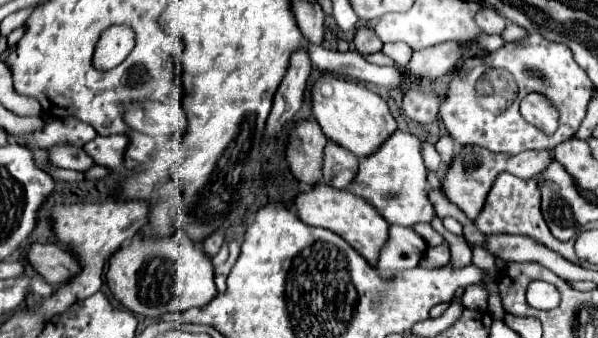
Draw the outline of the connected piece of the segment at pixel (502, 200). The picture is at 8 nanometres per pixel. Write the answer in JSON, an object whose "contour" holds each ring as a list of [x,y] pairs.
{"contour":[[[501,173],[497,177],[495,185],[491,187],[481,213],[479,213],[473,223],[478,230],[486,235],[527,233],[527,235],[531,235],[535,240],[545,240],[545,247],[557,249],[567,261],[577,261],[577,255],[573,251],[573,241],[561,243],[561,241],[557,241],[551,235],[549,227],[543,221],[539,203],[541,203],[541,193],[537,189],[537,181],[535,179],[527,179],[525,181],[525,179],[519,179],[519,177],[511,175],[511,173]]]}

